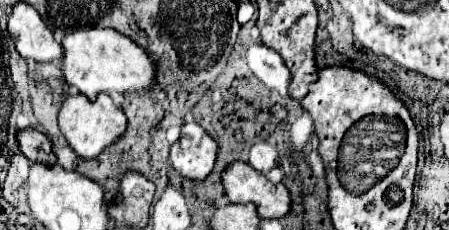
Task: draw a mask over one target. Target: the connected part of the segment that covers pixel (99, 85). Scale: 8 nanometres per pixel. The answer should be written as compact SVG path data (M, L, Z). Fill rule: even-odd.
M112 28L74 30L62 40L62 72L66 82L88 98L110 92L144 92L156 84L156 62L132 38Z

